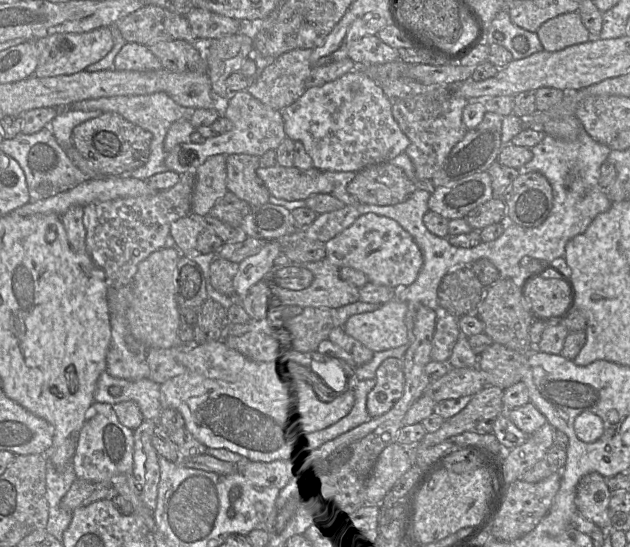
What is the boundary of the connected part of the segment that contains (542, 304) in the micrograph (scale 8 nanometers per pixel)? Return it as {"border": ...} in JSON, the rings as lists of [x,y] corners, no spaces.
{"border":[[[535,278],[526,285],[525,294],[543,318],[562,317],[570,305],[568,286],[561,279]]]}

